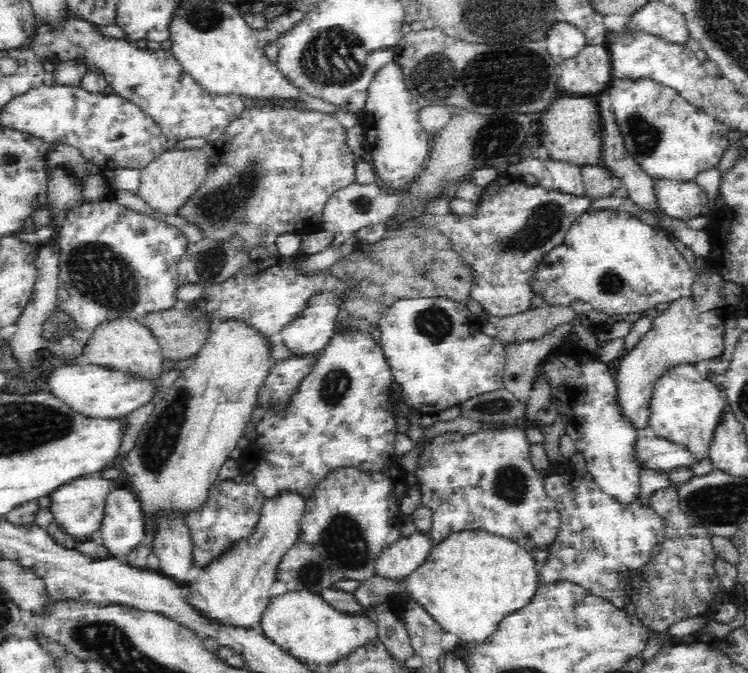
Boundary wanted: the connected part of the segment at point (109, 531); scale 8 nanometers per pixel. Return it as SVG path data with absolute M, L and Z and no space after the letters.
M119 487L107 497L103 528L98 533L98 539L110 548L119 561L126 561L127 555L140 544L140 540L147 533L147 513L133 488Z

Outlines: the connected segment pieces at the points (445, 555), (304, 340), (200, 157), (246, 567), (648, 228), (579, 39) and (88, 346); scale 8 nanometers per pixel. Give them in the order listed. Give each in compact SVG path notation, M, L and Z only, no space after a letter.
M482 528L460 530L450 533L444 540L435 542L426 560L408 574L403 583L392 582L390 577L376 573L358 582L353 593L362 604L376 607L385 602L388 595L406 589L426 607L430 616L446 633L458 635L462 645L468 642L479 643L496 630L496 624L499 624L506 614L522 608L533 597L539 585L535 566L536 558L532 557L528 549L512 540L512 537L500 536Z
M331 294L314 296L310 306L280 331L292 356L306 357L320 352L337 328L338 312L339 306L332 302Z
M174 148L164 150L142 171L142 184L137 191L138 196L146 199L154 209L173 214L173 210L181 205L204 180L211 151L208 148Z
M299 488L280 489L276 496L267 498L254 536L248 542L240 542L241 544L232 553L203 568L196 579L188 583L189 595L185 603L189 604L200 617L204 617L204 620L218 626L252 630L261 625L263 612L271 601L269 588L276 580L277 564L280 563L284 552L299 538L298 533L306 506L307 494L299 492Z
M588 209L583 215L578 216L578 220L571 225L570 230L566 238L564 238L564 244L556 246L544 260L544 264L540 264L540 272L538 272L538 278L536 278L535 288L537 288L537 294L542 294L544 300L552 301L552 303L570 303L576 298L584 300L592 308L606 312L606 314L622 314L630 312L642 312L644 314L651 313L657 304L660 302L668 302L674 300L676 297L688 296L691 293L692 284L694 280L694 271L690 262L680 254L680 252L674 247L674 244L670 240L672 234L664 226L654 226L654 224L648 224L644 222L642 218L626 212L626 210L612 210L612 209Z
M560 17L552 22L544 38L548 44L548 52L559 60L576 56L587 45L585 35L579 28L563 22Z
M116 315L98 321L92 329L87 343L83 346L83 353L77 359L78 363L92 363L108 365L115 369L130 369L132 372L155 377L163 372L164 360L160 339L141 318Z

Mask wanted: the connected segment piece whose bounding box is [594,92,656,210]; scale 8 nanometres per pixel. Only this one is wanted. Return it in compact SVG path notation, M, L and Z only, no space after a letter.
M602 92L597 93L595 96L595 101L603 122L603 144L602 148L602 160L600 164L604 165L612 175L618 177L624 186L627 188L628 198L631 198L635 203L641 208L654 210L655 206L655 196L652 192L651 176L644 171L644 167L638 164L638 161L632 157L629 149L626 147L626 142L624 139L624 133L622 133L622 127L618 123L618 115L612 107L612 99L610 95L602 94Z

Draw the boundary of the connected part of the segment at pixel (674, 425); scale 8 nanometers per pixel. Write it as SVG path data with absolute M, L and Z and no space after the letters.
M680 361L657 380L651 398L648 424L656 436L686 445L696 457L703 459L714 442L716 430L722 426L729 404L721 384L703 370L702 364Z

